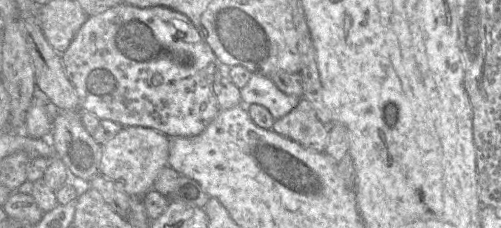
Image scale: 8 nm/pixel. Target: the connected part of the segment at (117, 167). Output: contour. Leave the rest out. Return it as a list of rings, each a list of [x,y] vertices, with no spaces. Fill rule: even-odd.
[[[142,126],[123,127],[112,139],[102,146],[99,174],[113,181],[129,196],[143,196],[150,189],[160,171],[168,166],[170,138],[154,129]]]

